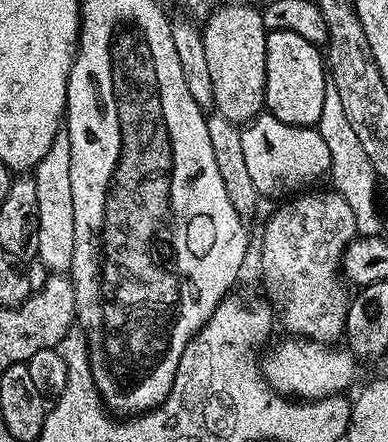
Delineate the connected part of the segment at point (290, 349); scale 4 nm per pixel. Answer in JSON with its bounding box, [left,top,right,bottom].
[262,337,357,401]

